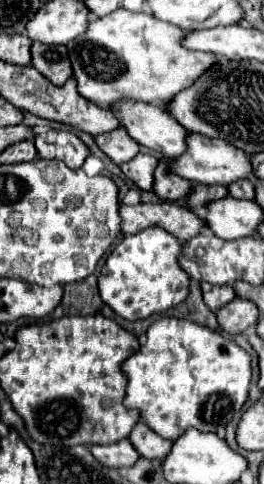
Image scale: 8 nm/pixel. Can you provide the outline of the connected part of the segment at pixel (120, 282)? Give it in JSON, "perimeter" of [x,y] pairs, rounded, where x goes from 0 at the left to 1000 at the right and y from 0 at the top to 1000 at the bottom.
{"perimeter":[[[553,469],[515,486],[477,486],[402,531],[371,572],[379,614],[455,655],[515,663],[614,647],[689,626],[720,605],[720,572],[674,548],[689,498],[614,469]]]}

